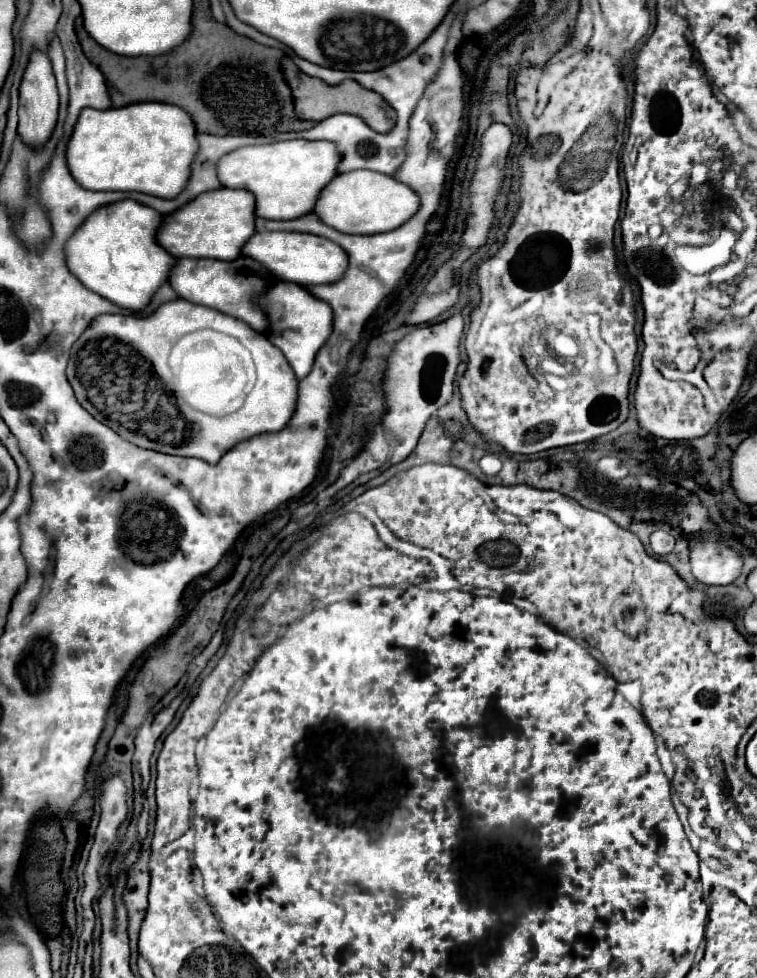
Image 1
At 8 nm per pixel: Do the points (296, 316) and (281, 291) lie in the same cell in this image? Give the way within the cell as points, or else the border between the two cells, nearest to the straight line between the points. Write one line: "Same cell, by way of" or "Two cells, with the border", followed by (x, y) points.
Same cell, by way of (289, 311)

